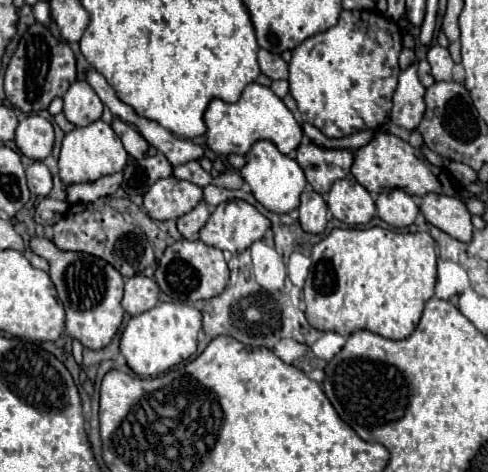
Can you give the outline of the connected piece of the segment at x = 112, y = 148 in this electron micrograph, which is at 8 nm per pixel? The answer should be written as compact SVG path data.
M95 120L89 126L73 128L71 132L65 134L63 144L61 144L61 154L59 154L59 178L65 186L95 182L101 176L121 172L125 168L127 158L129 158L129 154L125 152L119 136L113 132L113 128L109 124L105 124L103 120Z

